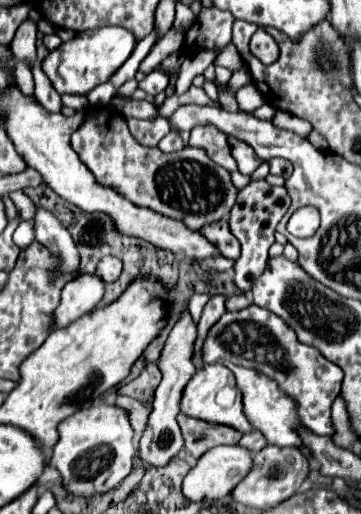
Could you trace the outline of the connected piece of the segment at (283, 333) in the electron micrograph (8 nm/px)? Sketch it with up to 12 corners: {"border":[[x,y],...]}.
{"border":[[225,312],[205,364],[253,368],[331,436],[343,372],[273,312]]}

